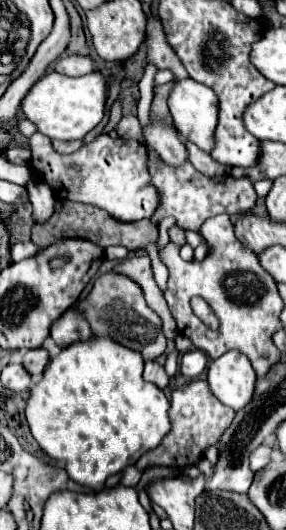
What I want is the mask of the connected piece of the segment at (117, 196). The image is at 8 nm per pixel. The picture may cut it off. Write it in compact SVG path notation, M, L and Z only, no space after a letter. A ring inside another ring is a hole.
M35 132L29 138L31 150L31 168L41 176L43 182L59 182L57 196L97 206L107 210L115 220L135 222L143 218L151 218L155 208L159 206L157 190L153 188L147 172L147 148L137 140L113 140L107 134L99 134L93 142L85 144L85 148L73 154L57 154L51 146L51 140L43 134ZM67 166L77 166L79 170L71 170Z

